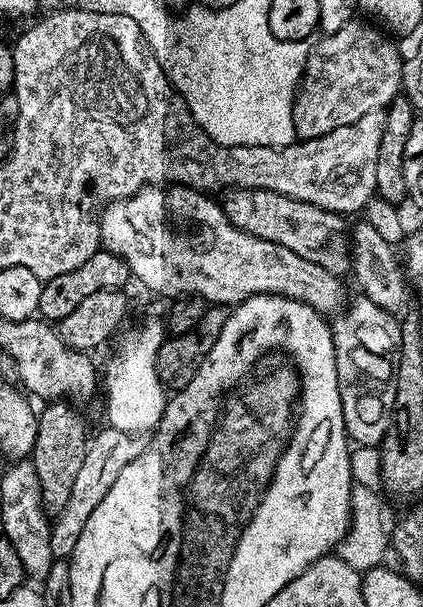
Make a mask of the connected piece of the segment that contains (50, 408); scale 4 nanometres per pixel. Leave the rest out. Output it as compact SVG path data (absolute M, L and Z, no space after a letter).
M50 402L46 409L37 413L38 429L32 459L36 466L36 478L40 482L42 509L48 514L58 513L67 505L71 489L76 479L76 472L83 465L88 433L82 416L70 402Z

